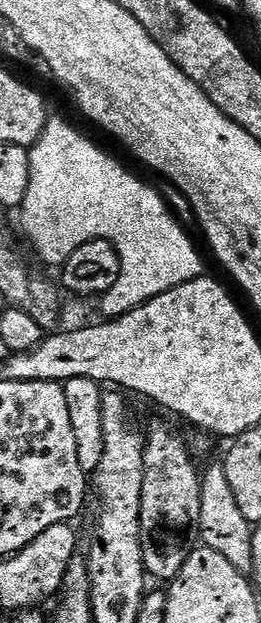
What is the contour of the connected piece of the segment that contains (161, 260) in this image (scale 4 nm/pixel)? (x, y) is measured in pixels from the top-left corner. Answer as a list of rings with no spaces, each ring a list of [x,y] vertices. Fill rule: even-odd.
[[[48,120],[43,137],[30,150],[31,174],[29,191],[21,206],[23,229],[31,245],[55,267],[61,267],[81,247],[90,241],[108,241],[119,252],[121,275],[108,293],[103,294],[103,317],[114,319],[141,307],[149,299],[191,281],[204,272],[203,261],[187,233],[171,218],[163,201],[143,181],[126,173],[107,153],[102,153],[91,141],[63,121]]]

